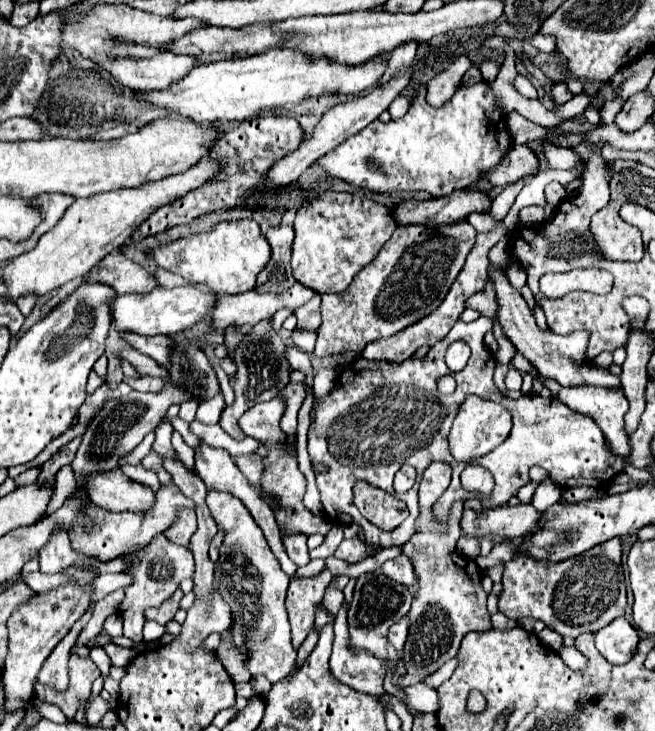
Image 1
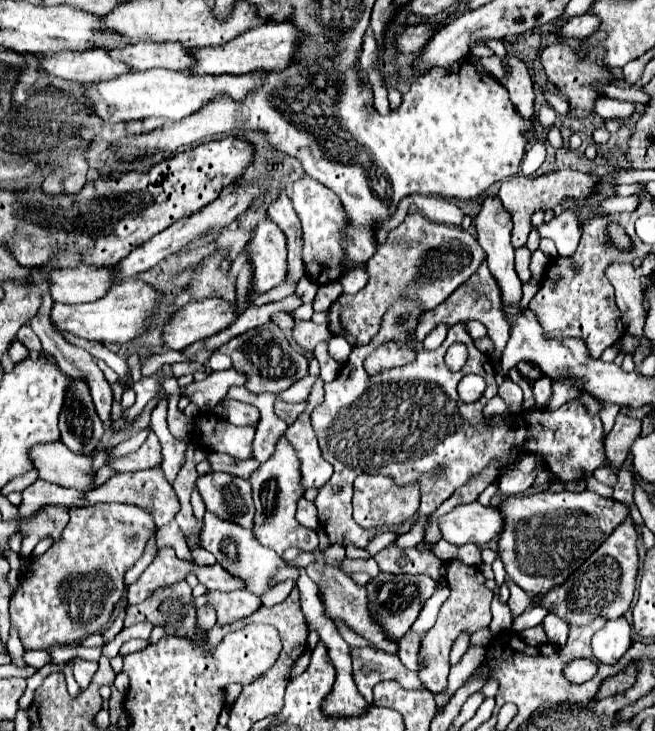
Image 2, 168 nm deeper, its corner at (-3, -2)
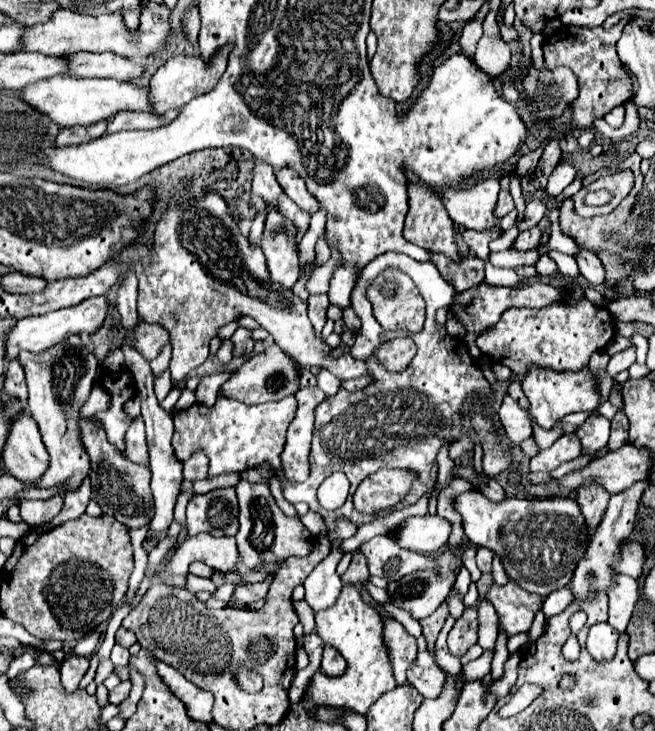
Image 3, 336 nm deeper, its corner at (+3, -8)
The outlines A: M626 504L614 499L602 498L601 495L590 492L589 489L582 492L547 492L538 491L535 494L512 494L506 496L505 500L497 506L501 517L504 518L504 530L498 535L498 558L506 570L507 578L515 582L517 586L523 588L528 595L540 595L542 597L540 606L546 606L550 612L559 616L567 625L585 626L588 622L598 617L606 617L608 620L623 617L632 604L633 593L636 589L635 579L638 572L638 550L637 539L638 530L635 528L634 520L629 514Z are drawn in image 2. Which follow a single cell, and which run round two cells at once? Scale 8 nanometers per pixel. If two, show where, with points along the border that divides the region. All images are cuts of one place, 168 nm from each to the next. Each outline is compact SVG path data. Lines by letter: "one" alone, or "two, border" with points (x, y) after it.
A: two, border (629, 516), (566, 580), (541, 596)

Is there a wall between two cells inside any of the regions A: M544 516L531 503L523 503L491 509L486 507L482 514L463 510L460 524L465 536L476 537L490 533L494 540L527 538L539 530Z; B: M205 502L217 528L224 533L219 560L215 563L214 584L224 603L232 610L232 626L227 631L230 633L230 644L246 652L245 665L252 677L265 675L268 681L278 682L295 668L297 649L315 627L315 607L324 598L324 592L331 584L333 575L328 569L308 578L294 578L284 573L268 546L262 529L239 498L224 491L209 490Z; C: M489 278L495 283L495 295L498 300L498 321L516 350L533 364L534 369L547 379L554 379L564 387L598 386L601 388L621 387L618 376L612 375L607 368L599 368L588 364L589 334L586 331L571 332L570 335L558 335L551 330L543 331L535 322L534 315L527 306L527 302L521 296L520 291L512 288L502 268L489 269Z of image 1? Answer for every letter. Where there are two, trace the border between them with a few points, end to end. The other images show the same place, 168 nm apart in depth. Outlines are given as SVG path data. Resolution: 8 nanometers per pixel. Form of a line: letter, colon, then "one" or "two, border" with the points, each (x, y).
A: one
B: two, border (291, 576), (284, 598), (284, 607), (290, 627), (290, 641), (296, 649)
C: one

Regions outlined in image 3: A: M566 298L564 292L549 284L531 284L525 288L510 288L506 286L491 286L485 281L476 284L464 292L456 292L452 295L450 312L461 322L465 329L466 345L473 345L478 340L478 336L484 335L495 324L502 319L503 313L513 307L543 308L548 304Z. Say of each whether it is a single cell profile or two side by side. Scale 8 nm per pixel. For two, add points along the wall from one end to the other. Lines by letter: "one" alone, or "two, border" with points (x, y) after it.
A: one

